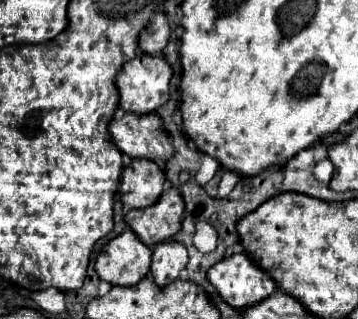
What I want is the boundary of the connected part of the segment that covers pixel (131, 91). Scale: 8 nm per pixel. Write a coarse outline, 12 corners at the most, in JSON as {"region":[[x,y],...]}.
{"region":[[138,51],[116,77],[120,109],[154,113],[172,67]]}

